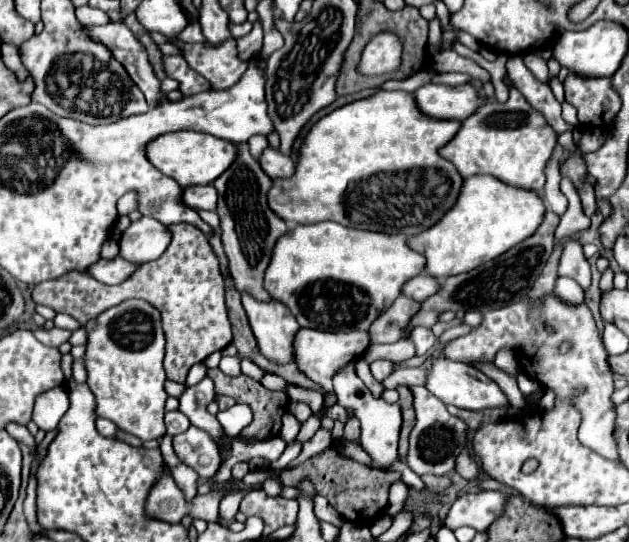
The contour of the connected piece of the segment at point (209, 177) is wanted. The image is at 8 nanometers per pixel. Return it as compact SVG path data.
M170 132L158 136L148 144L148 160L160 172L174 178L182 188L196 184L212 184L224 170L228 170L228 166L232 166L236 156L238 148L234 142L200 132Z

